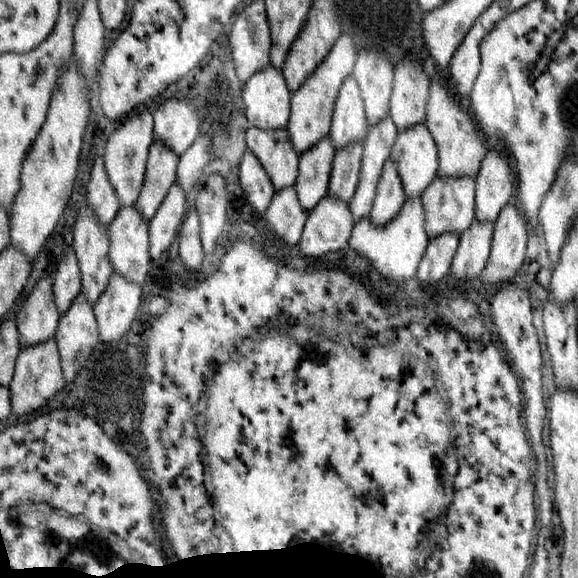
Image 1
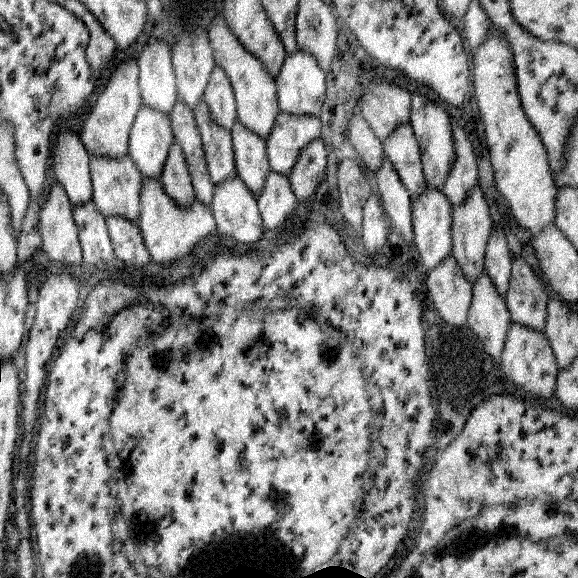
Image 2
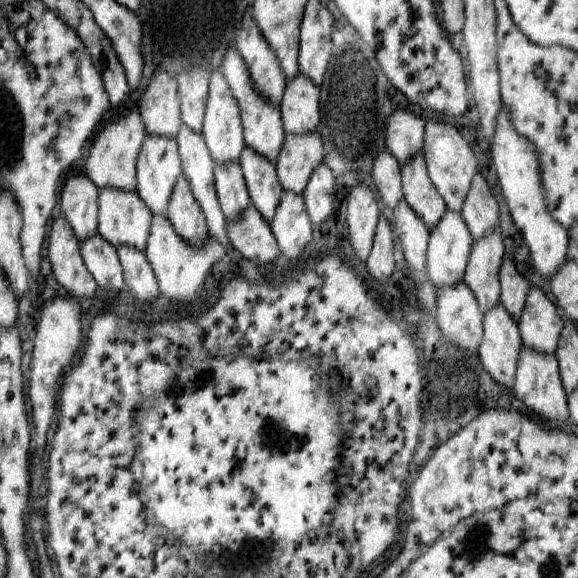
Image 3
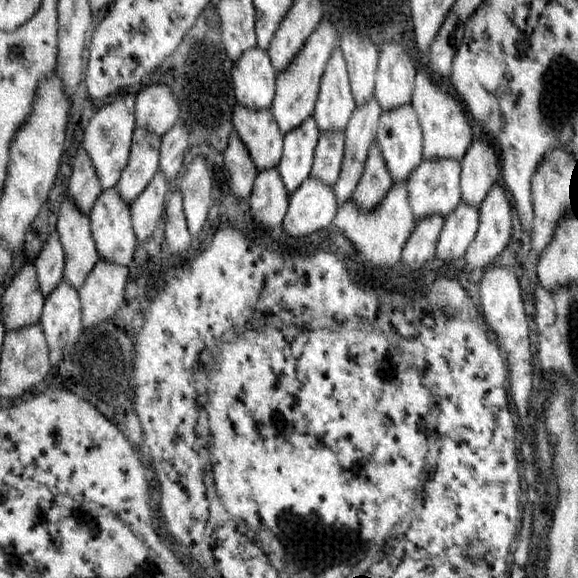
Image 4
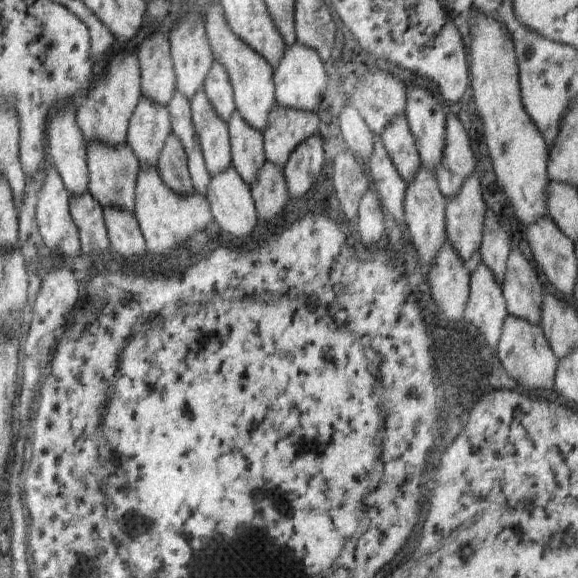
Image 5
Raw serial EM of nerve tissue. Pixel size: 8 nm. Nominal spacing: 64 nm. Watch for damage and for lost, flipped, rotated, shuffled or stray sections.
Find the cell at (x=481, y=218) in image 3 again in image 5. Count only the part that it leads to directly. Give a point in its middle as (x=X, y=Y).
(x=458, y=162)

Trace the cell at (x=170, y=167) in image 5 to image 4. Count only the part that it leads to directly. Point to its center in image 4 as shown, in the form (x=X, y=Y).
(x=375, y=183)

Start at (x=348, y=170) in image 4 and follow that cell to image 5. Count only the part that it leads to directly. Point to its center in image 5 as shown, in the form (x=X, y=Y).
(x=179, y=109)

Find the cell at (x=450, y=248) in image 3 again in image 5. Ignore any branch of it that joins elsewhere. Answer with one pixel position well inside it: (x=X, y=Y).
(x=425, y=206)

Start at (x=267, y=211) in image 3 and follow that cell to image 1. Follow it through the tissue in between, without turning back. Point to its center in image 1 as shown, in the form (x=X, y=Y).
(x=314, y=167)

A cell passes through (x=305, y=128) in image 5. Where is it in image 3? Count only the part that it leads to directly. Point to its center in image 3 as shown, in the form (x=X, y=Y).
(x=301, y=154)

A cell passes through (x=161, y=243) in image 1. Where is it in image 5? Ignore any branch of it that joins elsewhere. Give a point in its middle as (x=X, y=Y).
(x=392, y=188)

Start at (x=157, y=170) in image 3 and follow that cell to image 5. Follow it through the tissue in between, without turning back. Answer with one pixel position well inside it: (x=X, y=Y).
(x=150, y=127)

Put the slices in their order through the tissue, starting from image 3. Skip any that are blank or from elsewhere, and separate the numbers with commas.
3, 4, 1, 2, 5

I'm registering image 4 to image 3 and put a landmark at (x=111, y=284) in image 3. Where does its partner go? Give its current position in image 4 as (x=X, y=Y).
(x=446, y=263)

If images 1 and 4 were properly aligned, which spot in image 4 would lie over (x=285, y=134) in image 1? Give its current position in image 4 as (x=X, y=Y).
(x=272, y=108)

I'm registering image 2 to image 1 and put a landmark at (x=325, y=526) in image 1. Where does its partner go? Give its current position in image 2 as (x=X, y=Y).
(x=244, y=518)

